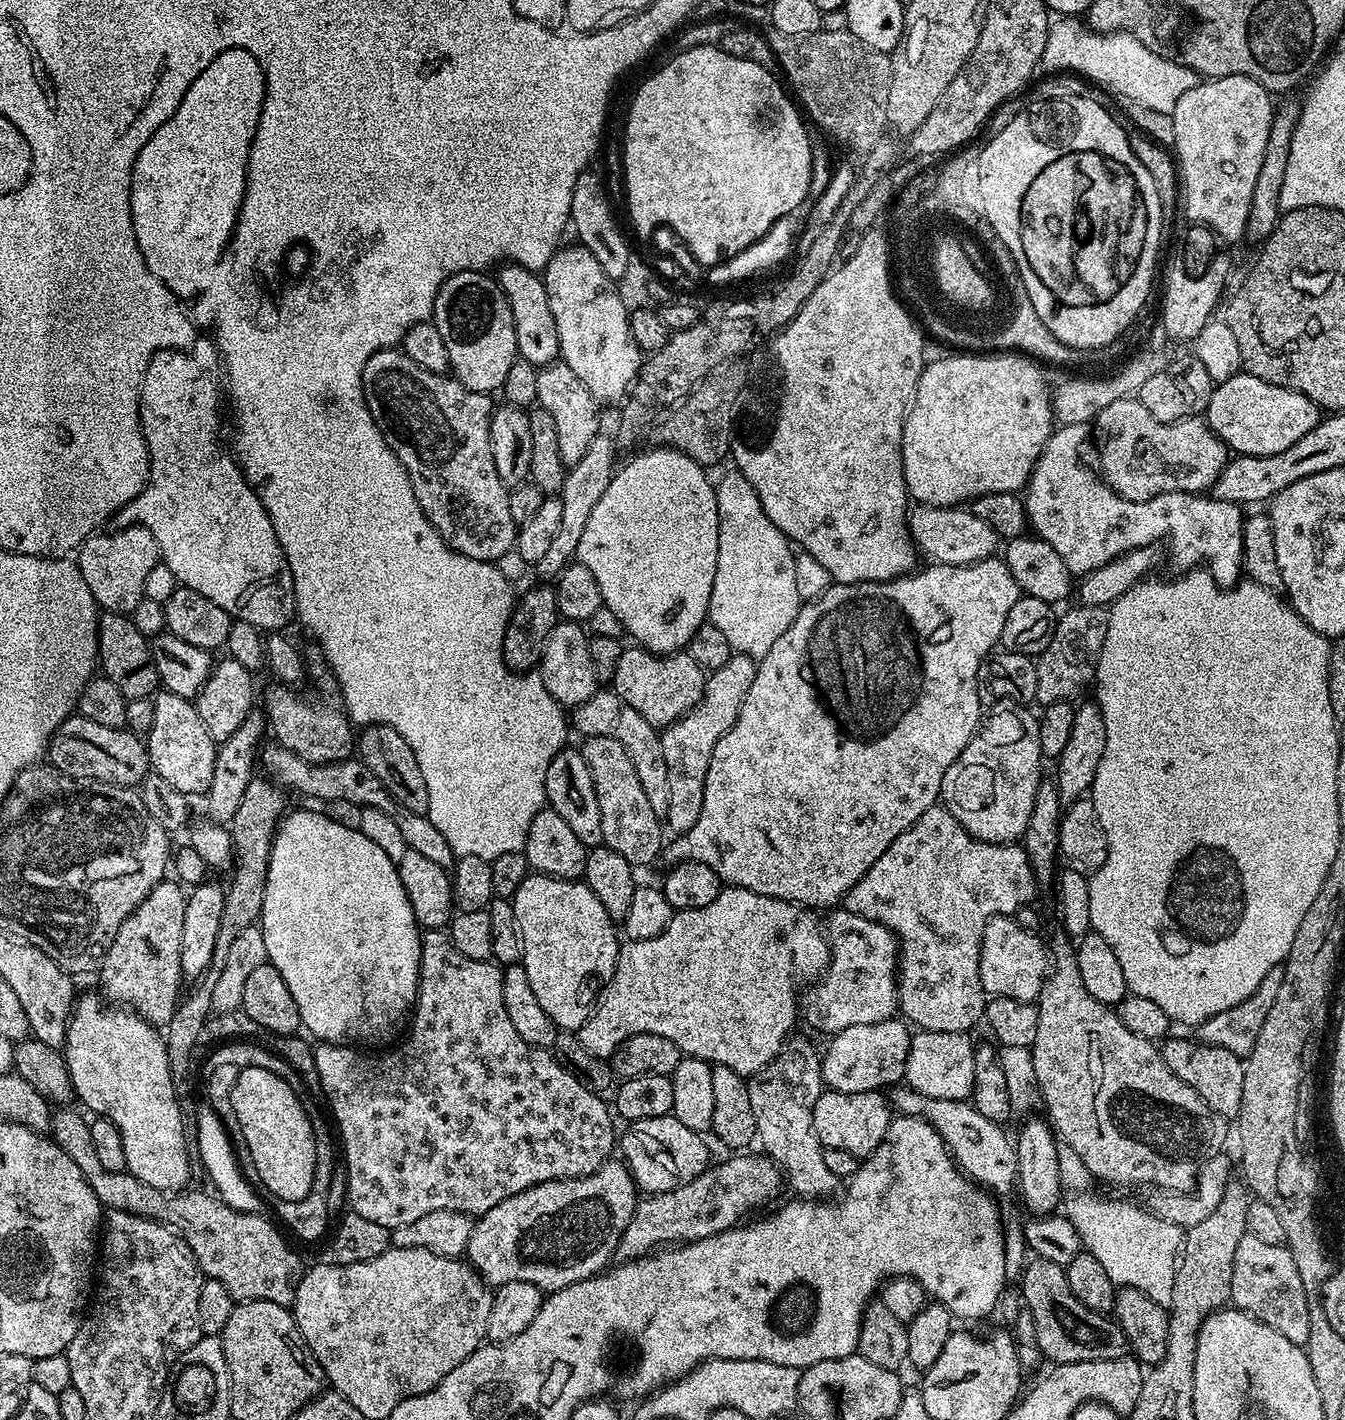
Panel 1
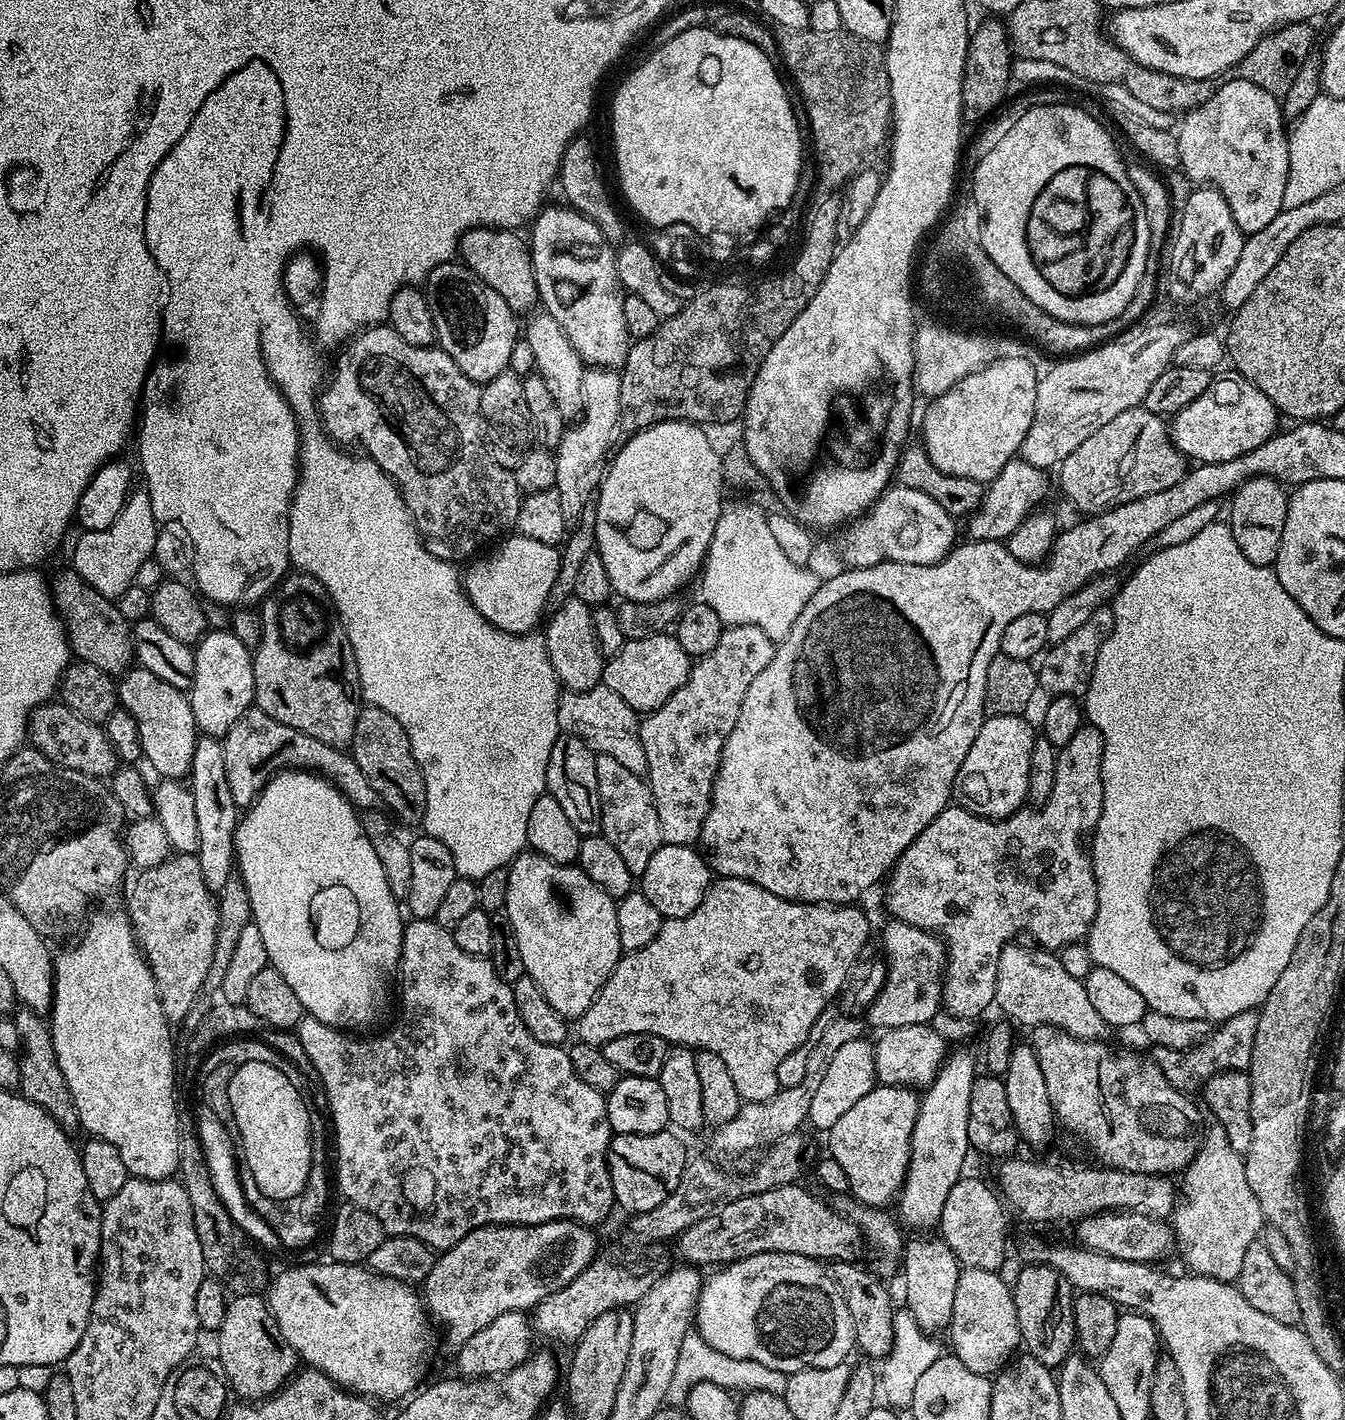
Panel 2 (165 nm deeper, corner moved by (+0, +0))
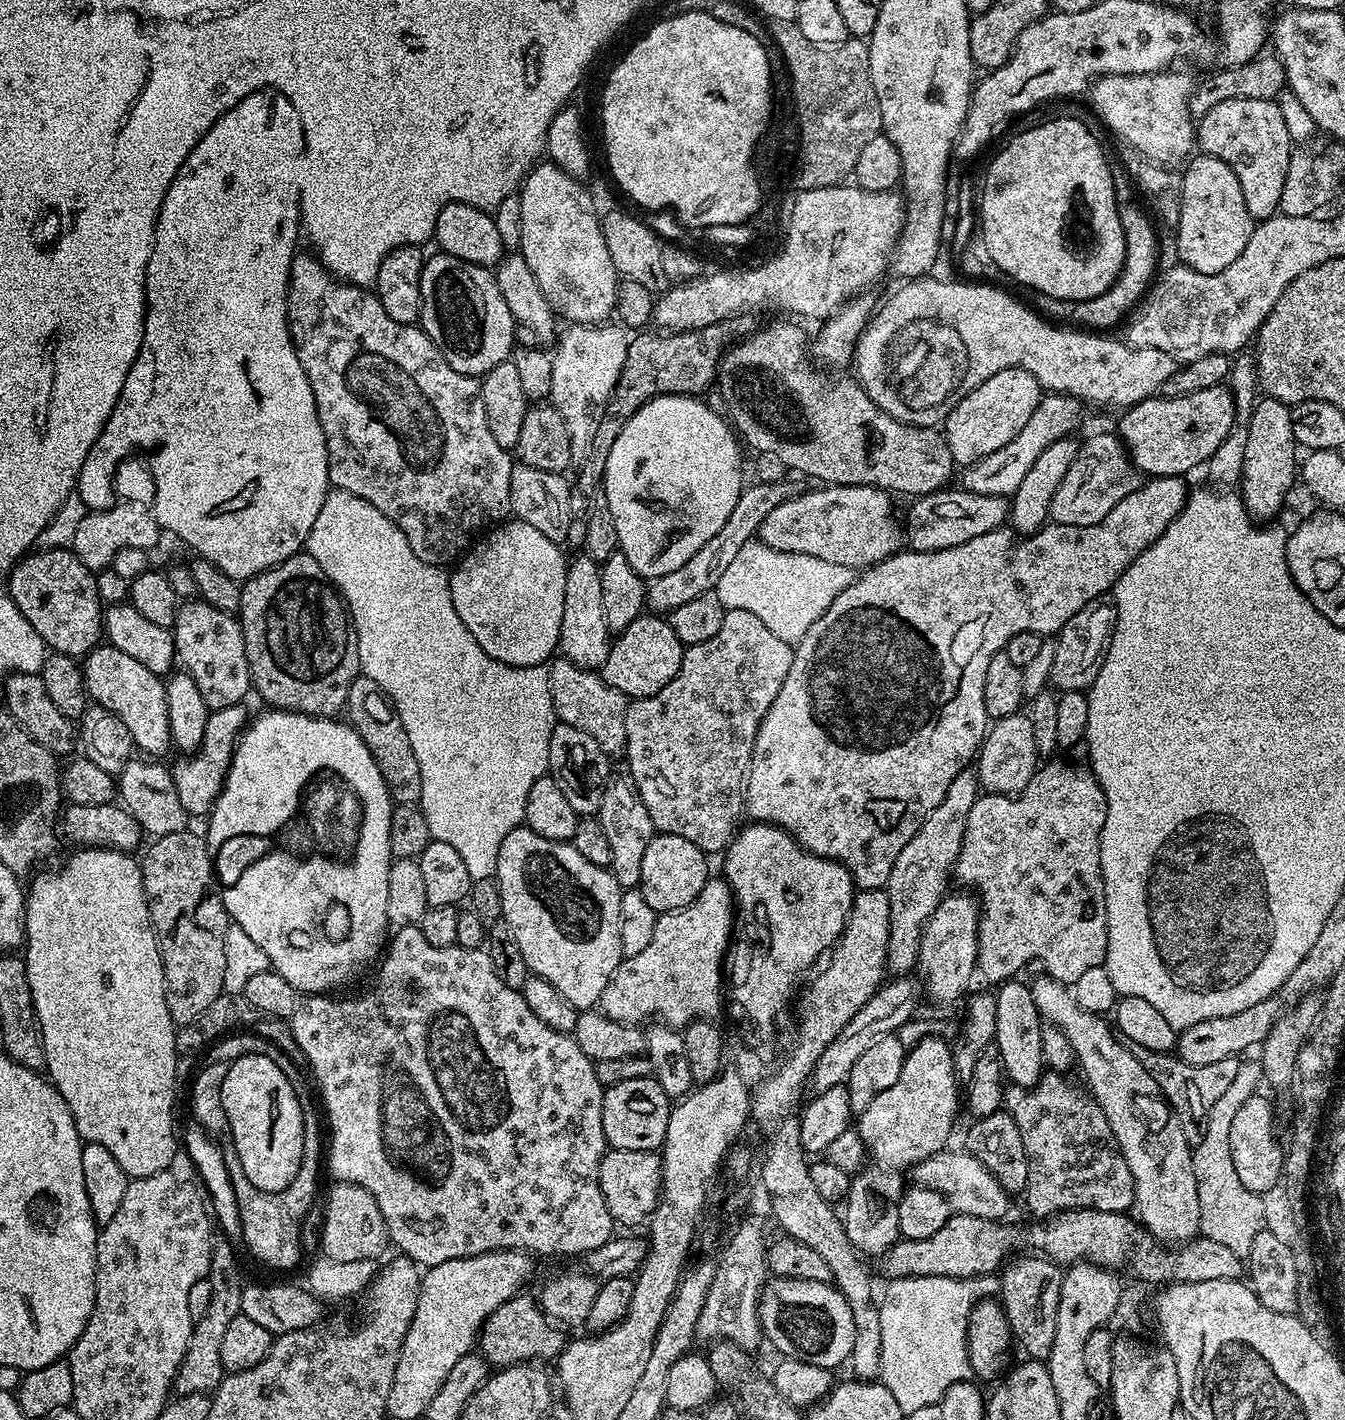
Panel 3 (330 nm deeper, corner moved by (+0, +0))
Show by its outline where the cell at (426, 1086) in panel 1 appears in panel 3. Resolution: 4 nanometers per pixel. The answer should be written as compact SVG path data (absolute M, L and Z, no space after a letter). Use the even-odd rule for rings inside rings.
M419 927L397 928L391 933L379 964L380 973L372 989L362 993L357 1000L331 1000L333 997L328 994L308 994L297 1003L290 1017L294 1042L298 1042L302 1054L308 1059L314 1080L316 1075L320 1083L319 1095L326 1113L326 1124L332 1127L332 1149L326 1152L327 1171L329 1168L339 1183L357 1184L369 1192L374 1202L378 1202L378 1210L382 1210L389 1241L397 1244L400 1247L397 1249L409 1260L425 1269L454 1258L470 1258L511 1248L537 1257L580 1258L613 1238L614 1222L610 1210L606 1210L606 1198L600 1185L600 1159L606 1151L602 1130L605 1087L598 1082L595 1063L582 1054L576 1039L569 1033L550 1030L550 1026L539 1021L530 1006L526 1006L523 991L506 986L506 982L498 978L494 962L483 947L439 948L426 942ZM424 1104L432 1108L432 1116L420 1116Z

